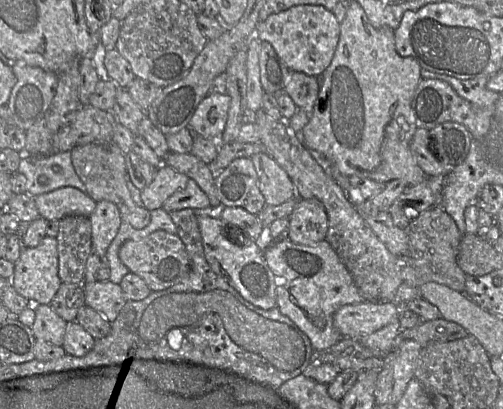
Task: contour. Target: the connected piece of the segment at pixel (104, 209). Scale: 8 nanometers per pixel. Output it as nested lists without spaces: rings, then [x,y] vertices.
[[[101,200],[96,202],[88,218],[91,224],[92,252],[102,258],[118,232],[121,223],[119,209],[114,203]]]

